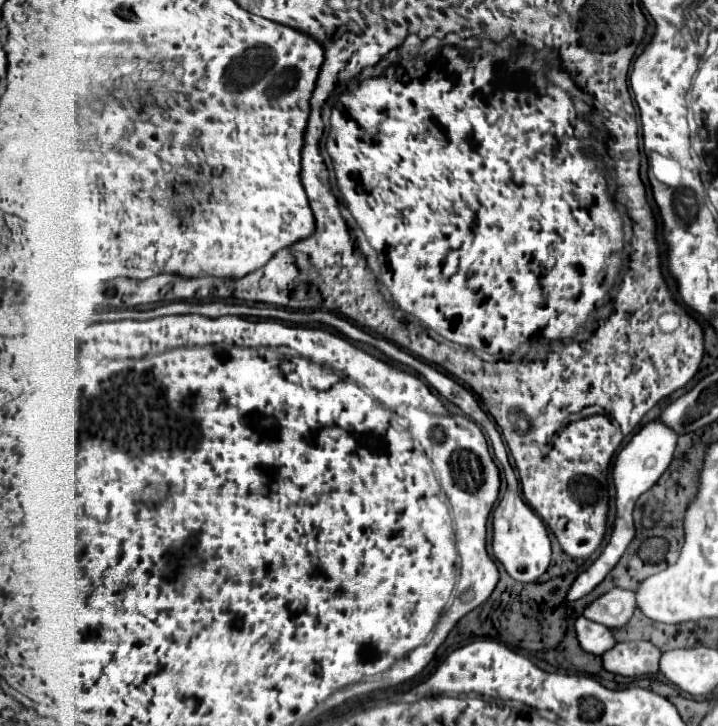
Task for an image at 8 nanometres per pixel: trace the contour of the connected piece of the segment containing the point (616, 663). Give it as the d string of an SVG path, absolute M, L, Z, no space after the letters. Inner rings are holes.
M649 641L615 643L601 655L603 669L625 677L643 677L657 673L657 657L661 651Z

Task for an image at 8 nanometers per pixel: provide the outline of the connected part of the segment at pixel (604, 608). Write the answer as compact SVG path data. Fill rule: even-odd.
M615 587L615 589L607 591L605 595L601 595L599 599L595 599L593 603L589 603L581 615L585 619L601 623L609 629L619 629L629 623L633 611L635 611L633 591Z

